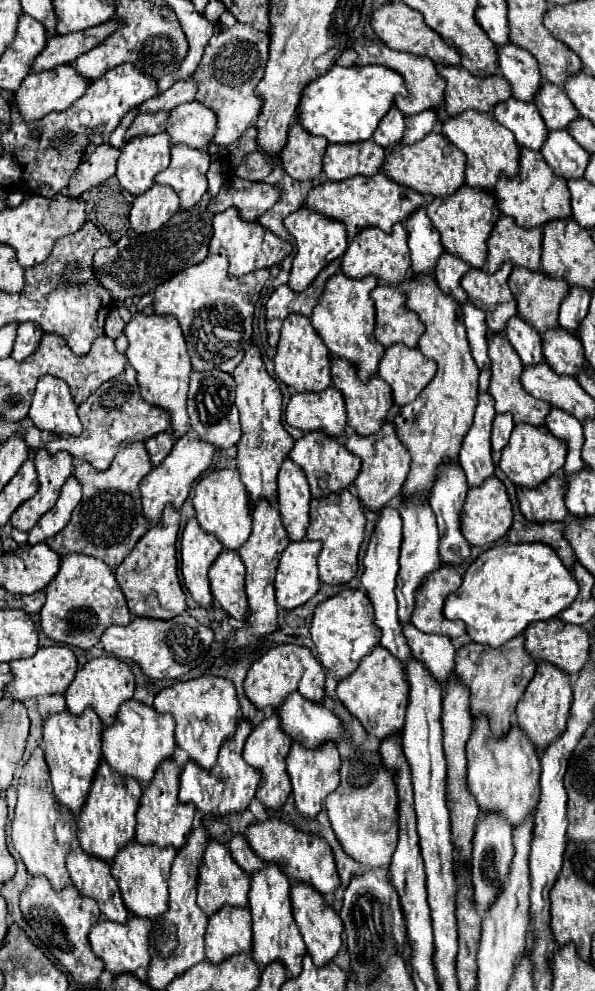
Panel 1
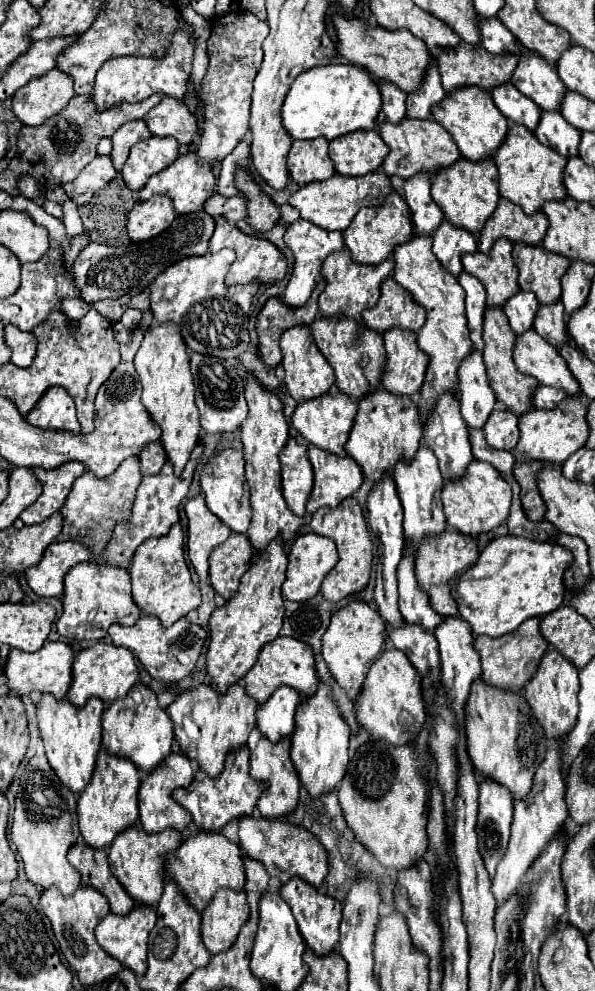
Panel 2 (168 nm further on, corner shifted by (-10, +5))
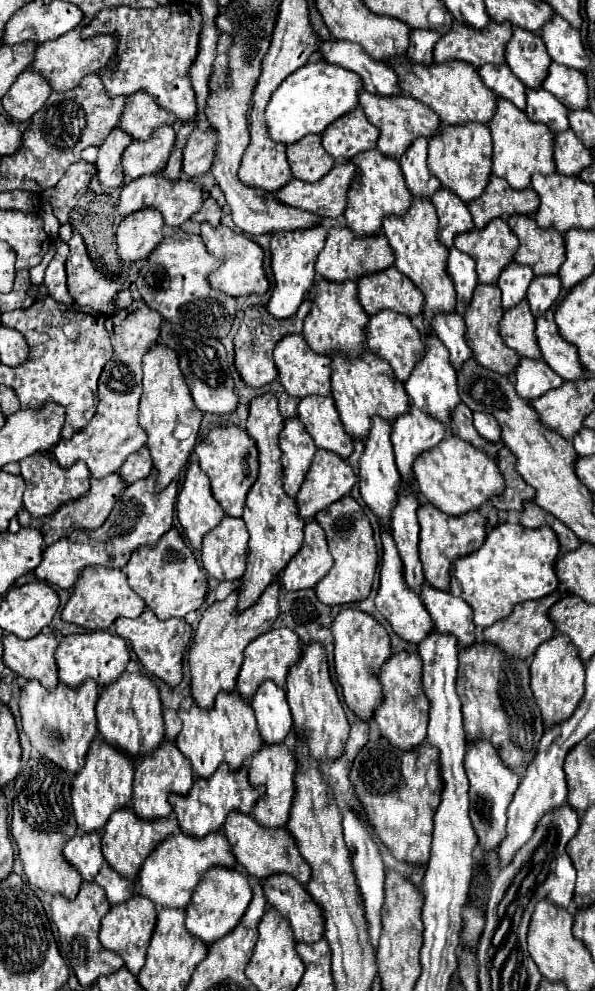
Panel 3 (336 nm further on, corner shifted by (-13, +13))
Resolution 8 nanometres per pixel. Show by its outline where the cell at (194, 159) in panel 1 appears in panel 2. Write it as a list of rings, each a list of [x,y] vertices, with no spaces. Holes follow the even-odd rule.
[[[196,152],[192,154],[180,154],[176,158],[176,162],[172,162],[166,170],[162,170],[160,174],[154,174],[146,184],[144,188],[136,194],[136,200],[144,202],[156,194],[164,194],[172,200],[174,204],[174,214],[176,216],[182,216],[182,214],[192,214],[192,212],[198,212],[200,206],[214,194],[214,186],[216,186],[216,178],[212,174],[212,170],[208,170],[208,166],[200,166],[196,164]]]

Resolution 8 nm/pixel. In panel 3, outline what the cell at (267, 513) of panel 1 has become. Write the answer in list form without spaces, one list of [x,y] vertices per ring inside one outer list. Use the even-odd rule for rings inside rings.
[[[275,578],[263,592],[263,596],[249,606],[247,610],[237,610],[239,602],[239,588],[235,588],[225,600],[213,602],[205,612],[195,628],[195,640],[189,652],[189,664],[191,664],[191,690],[193,698],[201,708],[211,708],[215,702],[215,696],[225,690],[235,690],[239,670],[243,666],[243,650],[251,640],[255,640],[259,634],[273,628],[273,622],[279,618],[279,580]]]

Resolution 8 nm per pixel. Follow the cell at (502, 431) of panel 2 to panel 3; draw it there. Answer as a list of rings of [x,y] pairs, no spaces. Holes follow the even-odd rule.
[[[475,412],[473,414],[473,424],[477,428],[477,432],[489,440],[489,442],[499,442],[501,434],[499,434],[499,422],[495,422],[495,418],[491,418],[485,412]]]

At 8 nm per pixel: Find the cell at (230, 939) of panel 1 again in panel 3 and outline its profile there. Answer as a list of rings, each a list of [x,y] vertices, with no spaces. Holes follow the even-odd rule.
[[[211,868],[205,878],[199,882],[199,886],[195,888],[193,900],[191,904],[185,908],[187,910],[187,930],[201,938],[205,944],[217,942],[219,938],[227,936],[241,920],[241,916],[245,914],[249,902],[251,902],[251,886],[249,886],[249,878],[239,872],[239,870],[229,870],[229,868]]]

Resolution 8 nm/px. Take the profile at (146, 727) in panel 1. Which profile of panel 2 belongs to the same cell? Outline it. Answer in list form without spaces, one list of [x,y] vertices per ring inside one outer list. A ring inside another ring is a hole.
[[[134,684],[124,698],[114,700],[102,712],[102,744],[112,754],[124,754],[138,770],[148,772],[160,764],[160,758],[170,754],[174,742],[172,720],[158,706],[156,694],[144,684]]]

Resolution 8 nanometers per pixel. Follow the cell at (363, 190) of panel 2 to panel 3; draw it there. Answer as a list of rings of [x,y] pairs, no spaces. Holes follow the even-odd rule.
[[[353,162],[339,164],[317,182],[291,180],[275,196],[287,206],[307,210],[321,218],[337,218],[347,208],[347,190],[355,174],[357,166]]]

